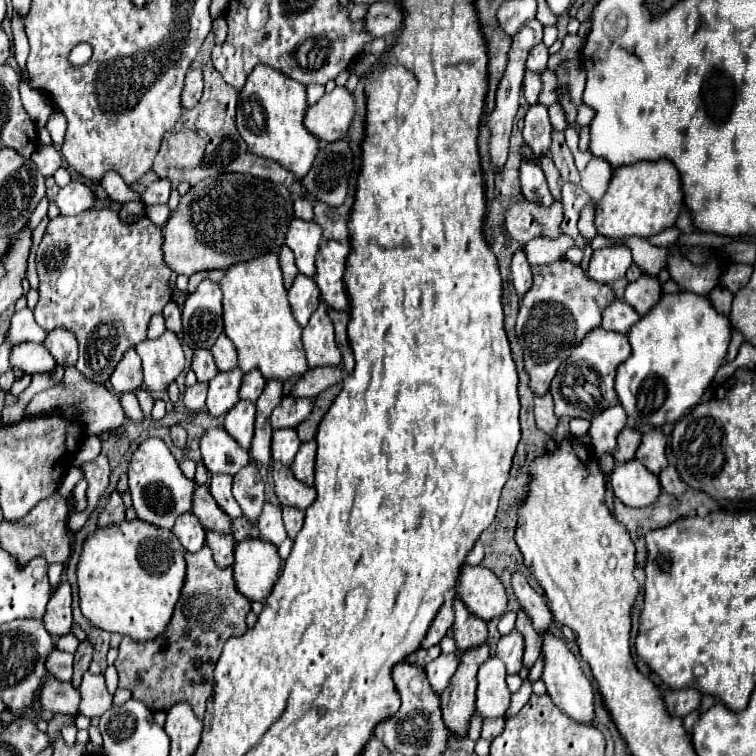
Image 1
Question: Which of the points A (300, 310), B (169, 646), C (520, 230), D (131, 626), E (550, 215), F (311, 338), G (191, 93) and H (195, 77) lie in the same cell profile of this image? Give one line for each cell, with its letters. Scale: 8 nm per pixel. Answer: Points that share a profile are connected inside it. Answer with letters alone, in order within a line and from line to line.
A
B
C E
D
F
G H

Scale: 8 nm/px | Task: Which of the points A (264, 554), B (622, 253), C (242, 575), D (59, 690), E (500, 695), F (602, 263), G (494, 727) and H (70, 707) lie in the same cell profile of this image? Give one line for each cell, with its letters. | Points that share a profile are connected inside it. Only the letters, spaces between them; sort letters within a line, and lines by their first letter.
A C
B F
D H
E
G

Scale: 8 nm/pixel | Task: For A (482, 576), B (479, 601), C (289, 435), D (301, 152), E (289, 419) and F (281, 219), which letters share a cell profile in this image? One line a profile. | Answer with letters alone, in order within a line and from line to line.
A B
C
D
E
F

